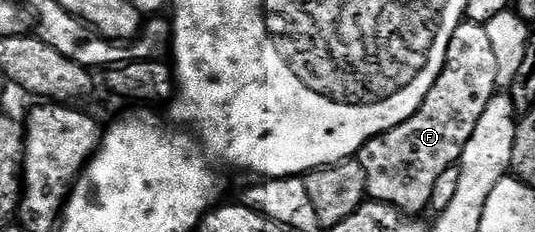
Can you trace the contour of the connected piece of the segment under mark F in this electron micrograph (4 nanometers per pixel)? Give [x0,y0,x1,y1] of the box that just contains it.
[355,19,498,215]

